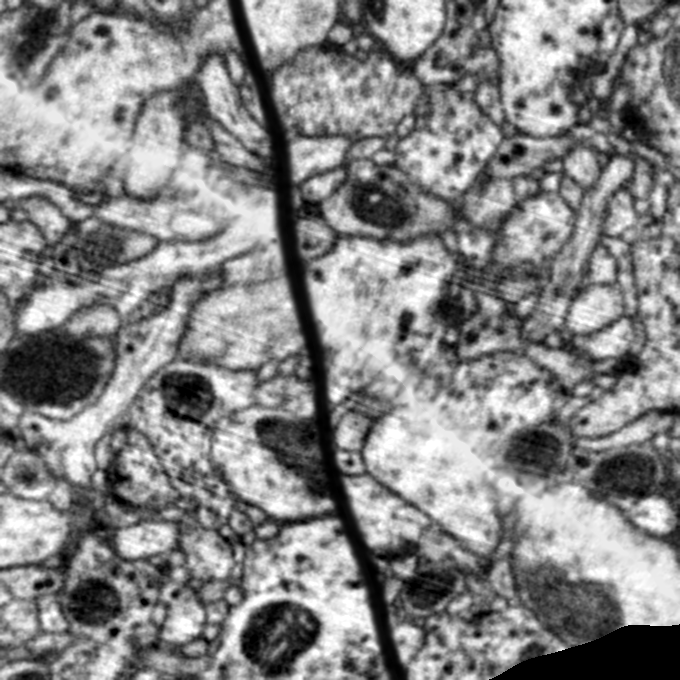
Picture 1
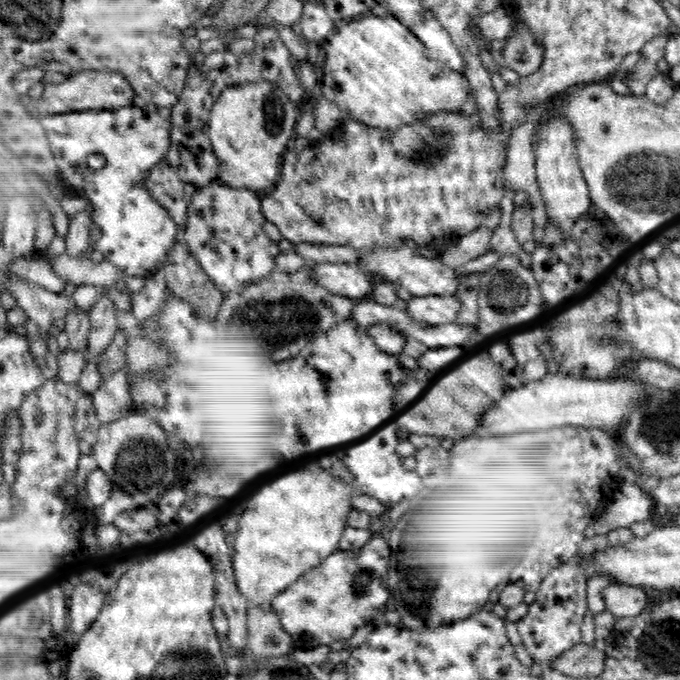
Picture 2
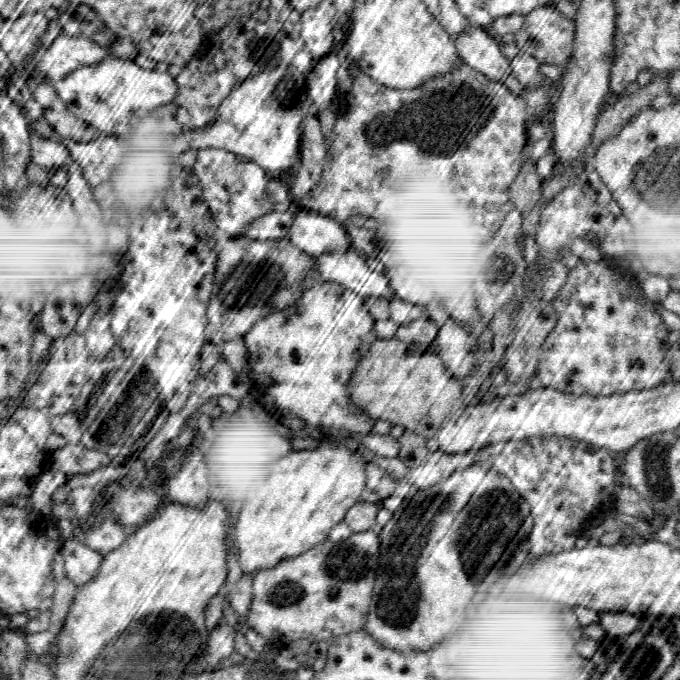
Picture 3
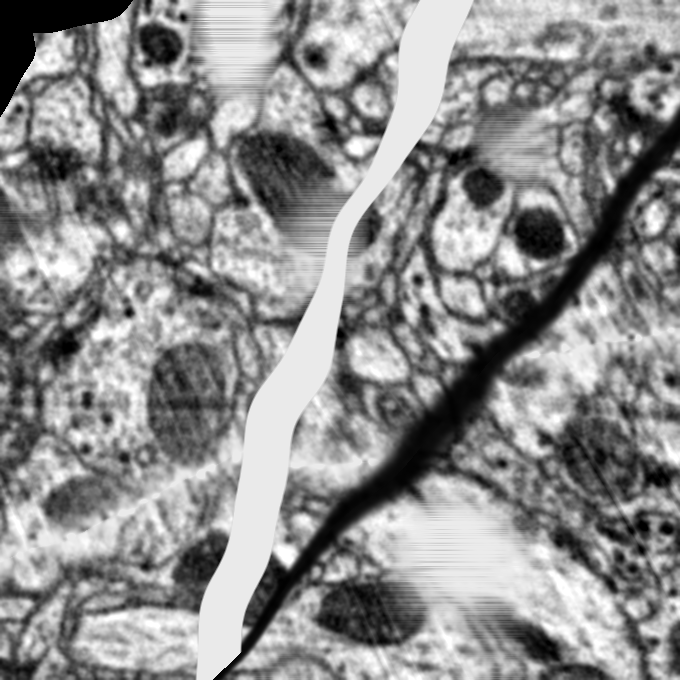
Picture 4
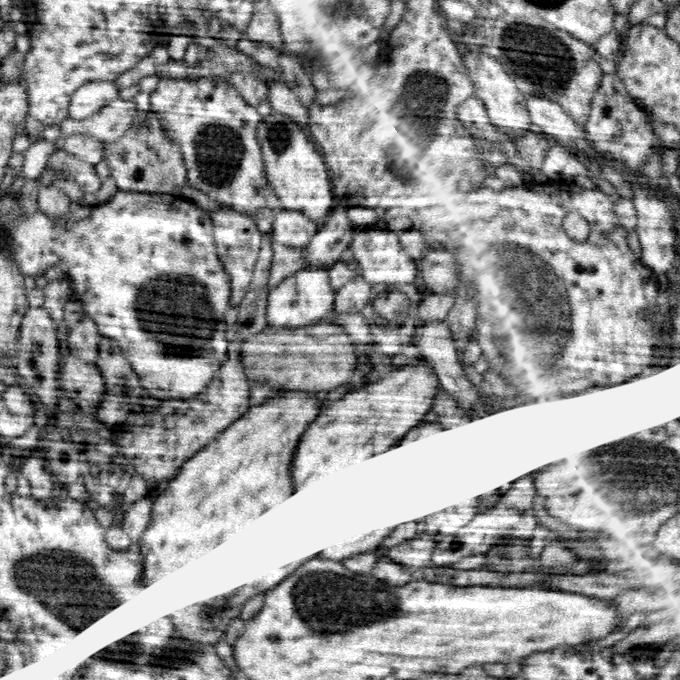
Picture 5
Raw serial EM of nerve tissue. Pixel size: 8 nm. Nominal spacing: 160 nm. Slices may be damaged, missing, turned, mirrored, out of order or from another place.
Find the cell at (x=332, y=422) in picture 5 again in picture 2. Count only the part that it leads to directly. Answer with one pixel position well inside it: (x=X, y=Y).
(x=296, y=521)

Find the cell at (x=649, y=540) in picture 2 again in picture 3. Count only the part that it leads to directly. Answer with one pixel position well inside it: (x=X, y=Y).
(x=654, y=579)

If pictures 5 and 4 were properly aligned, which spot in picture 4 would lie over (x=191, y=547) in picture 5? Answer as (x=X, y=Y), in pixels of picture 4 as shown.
(x=541, y=611)

